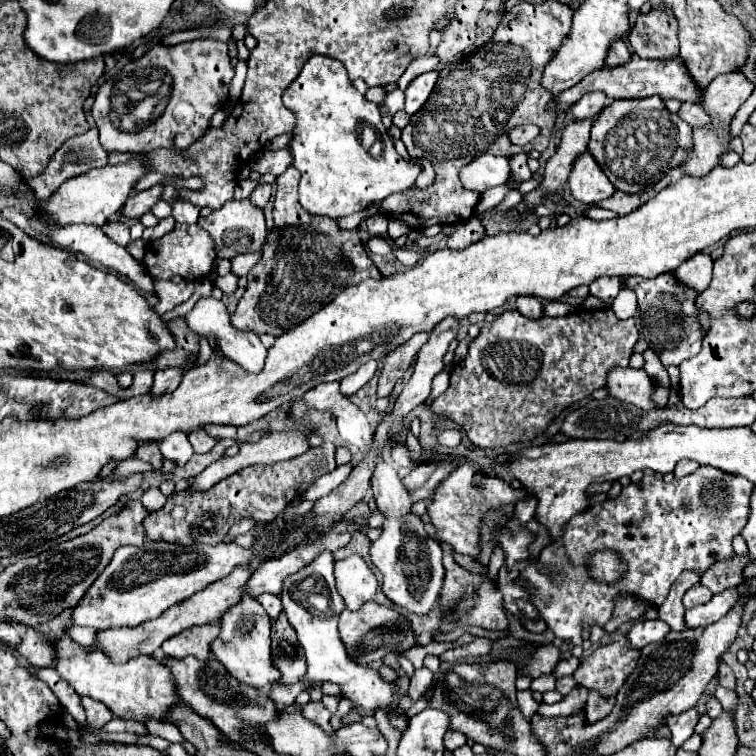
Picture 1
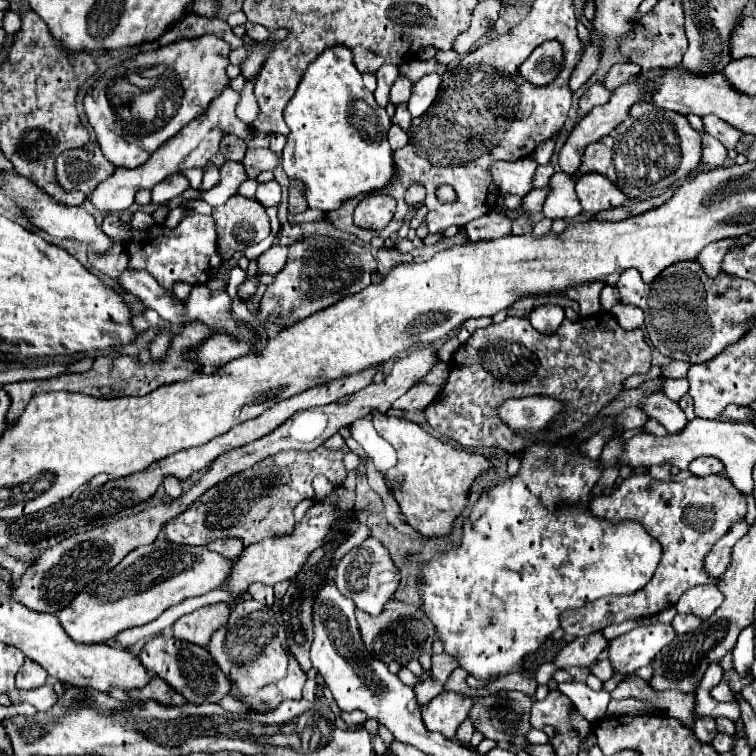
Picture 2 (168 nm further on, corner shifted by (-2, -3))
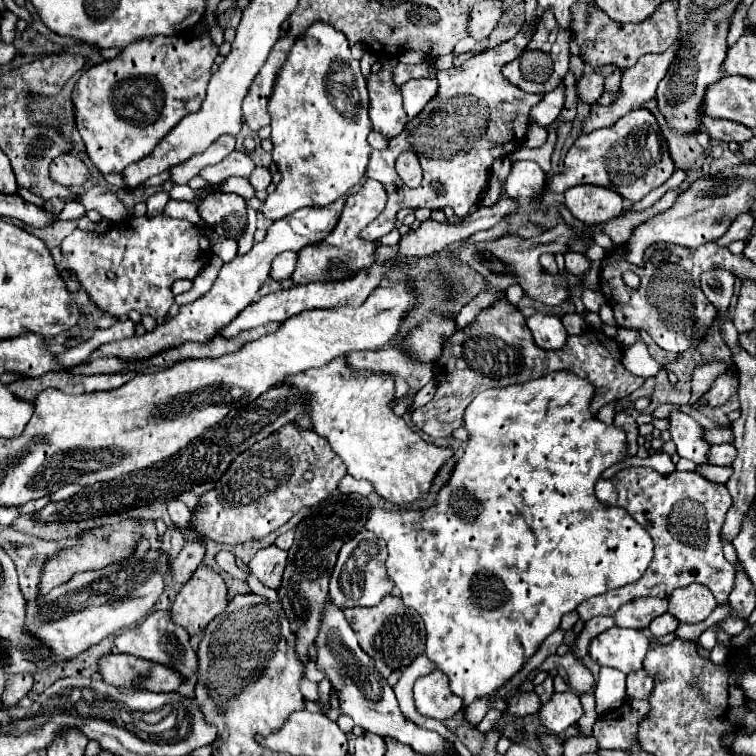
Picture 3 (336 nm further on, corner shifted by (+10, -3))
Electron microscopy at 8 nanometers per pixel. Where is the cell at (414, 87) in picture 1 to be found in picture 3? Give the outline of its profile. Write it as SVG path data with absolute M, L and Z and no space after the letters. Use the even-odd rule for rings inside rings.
M424 77L424 79L412 79L408 83L404 83L402 87L402 97L404 97L404 109L408 113L408 117L416 117L426 103L436 95L438 83L434 77Z

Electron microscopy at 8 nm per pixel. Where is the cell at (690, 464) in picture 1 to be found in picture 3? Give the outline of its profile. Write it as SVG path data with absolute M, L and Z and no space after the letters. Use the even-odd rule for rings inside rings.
M734 443L714 445L710 449L710 453L708 453L710 465L732 465L734 459L736 459L736 447L734 447Z

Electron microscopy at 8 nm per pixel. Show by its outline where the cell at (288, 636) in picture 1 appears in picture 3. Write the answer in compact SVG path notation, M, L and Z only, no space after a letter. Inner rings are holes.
M334 493L322 503L318 503L296 527L294 545L288 549L288 563L284 569L282 587L278 589L282 597L282 607L286 611L286 617L292 625L292 629L298 633L298 655L308 661L308 649L314 643L318 629L320 629L320 613L324 611L324 603L330 601L328 597L328 579L332 575L332 567L338 559L338 551L344 545L344 541L352 539L356 533L360 533L368 521L372 507L364 495L352 493Z

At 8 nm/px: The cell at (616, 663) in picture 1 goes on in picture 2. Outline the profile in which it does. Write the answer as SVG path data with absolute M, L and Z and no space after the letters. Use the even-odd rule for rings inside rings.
M600 659L600 661L596 661L592 667L590 667L590 671L592 671L592 675L596 675L598 679L602 679L602 681L606 681L606 679L610 679L612 677L612 661L610 659Z

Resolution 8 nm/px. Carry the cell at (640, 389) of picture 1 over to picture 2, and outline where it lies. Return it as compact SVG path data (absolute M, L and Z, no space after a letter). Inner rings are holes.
M654 389L652 393L644 395L642 411L650 419L656 419L658 423L662 423L668 433L678 433L686 425L686 417L684 417L682 409L678 407L678 403L670 401L660 389Z

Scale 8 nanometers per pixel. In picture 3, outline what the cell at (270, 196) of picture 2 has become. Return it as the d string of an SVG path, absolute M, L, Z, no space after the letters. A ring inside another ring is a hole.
M256 165L256 169L254 169L252 175L250 175L250 183L252 183L252 187L254 187L256 191L266 191L266 187L270 185L270 181L272 181L272 173L270 173L270 169L264 167L264 165Z

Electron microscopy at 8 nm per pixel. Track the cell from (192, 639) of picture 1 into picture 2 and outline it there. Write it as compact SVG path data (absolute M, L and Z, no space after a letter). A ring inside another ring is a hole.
M214 603L196 609L194 613L184 615L174 623L174 637L184 639L188 643L196 643L200 647L208 647L212 633L224 627L224 623L228 623L228 615L228 603Z

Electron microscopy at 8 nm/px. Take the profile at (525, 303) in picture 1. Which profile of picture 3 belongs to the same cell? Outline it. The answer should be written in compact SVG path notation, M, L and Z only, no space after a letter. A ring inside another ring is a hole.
M534 313L532 317L528 317L528 327L532 331L534 343L542 349L560 349L564 347L568 333L560 321L560 317L556 315L542 315L542 313Z

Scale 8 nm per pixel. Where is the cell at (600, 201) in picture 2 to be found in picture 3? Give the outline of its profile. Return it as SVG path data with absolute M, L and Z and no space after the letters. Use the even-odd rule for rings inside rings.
M578 185L566 193L568 211L586 225L600 225L624 211L624 199L606 187L596 185Z

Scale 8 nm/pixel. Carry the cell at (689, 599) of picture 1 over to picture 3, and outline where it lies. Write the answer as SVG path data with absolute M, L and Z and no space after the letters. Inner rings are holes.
M704 585L680 587L668 597L668 601L668 613L672 613L680 623L704 621L718 605L714 595Z

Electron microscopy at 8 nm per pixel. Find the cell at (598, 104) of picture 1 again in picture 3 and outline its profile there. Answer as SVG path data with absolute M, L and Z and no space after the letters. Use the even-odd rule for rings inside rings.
M596 71L584 75L578 81L578 97L580 97L580 101L594 105L598 101L598 97L602 95L602 91L604 91L604 79L606 79L604 73L596 73Z

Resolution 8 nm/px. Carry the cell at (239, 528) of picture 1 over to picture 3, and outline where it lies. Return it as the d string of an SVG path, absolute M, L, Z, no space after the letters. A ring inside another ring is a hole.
M186 543L184 549L178 553L178 557L172 561L170 565L170 579L176 585L184 585L192 573L196 571L196 567L202 563L206 553L206 547L200 543Z

